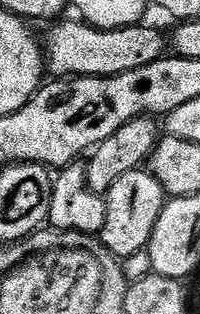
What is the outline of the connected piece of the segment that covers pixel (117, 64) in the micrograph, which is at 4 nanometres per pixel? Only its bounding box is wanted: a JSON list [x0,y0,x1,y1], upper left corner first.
[43,19,167,79]

